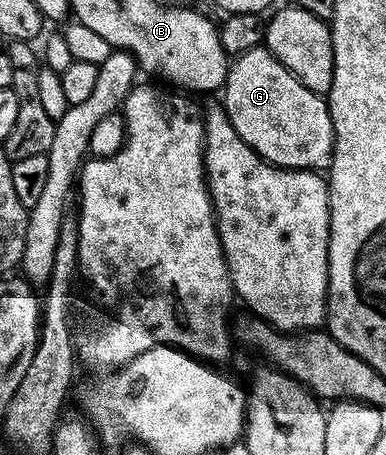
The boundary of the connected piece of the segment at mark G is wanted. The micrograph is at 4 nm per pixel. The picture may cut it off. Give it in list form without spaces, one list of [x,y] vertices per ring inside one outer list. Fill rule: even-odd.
[[[257,47],[235,54],[228,67],[222,95],[224,110],[230,123],[234,123],[234,131],[238,131],[241,139],[262,159],[283,169],[324,171],[332,164],[334,123],[330,119],[327,100],[303,85],[268,48]]]

